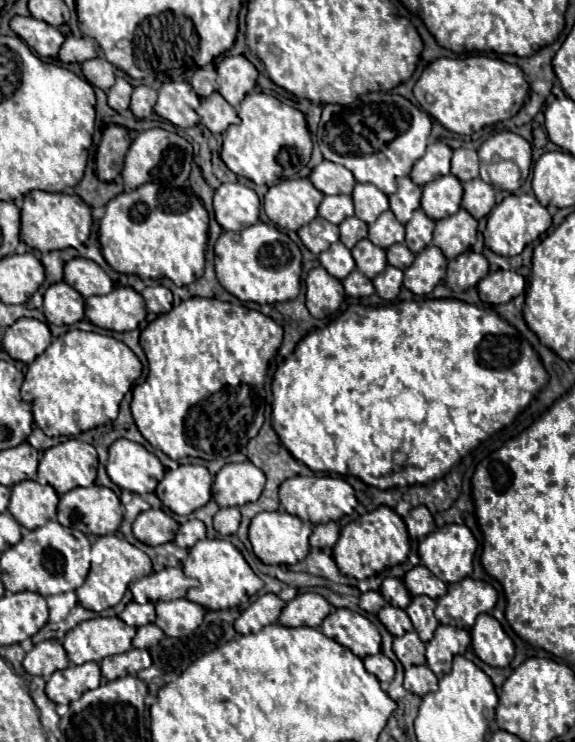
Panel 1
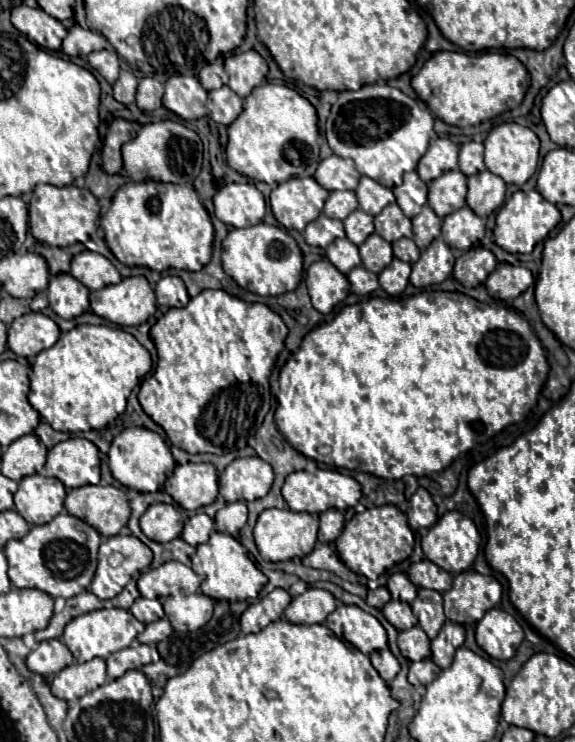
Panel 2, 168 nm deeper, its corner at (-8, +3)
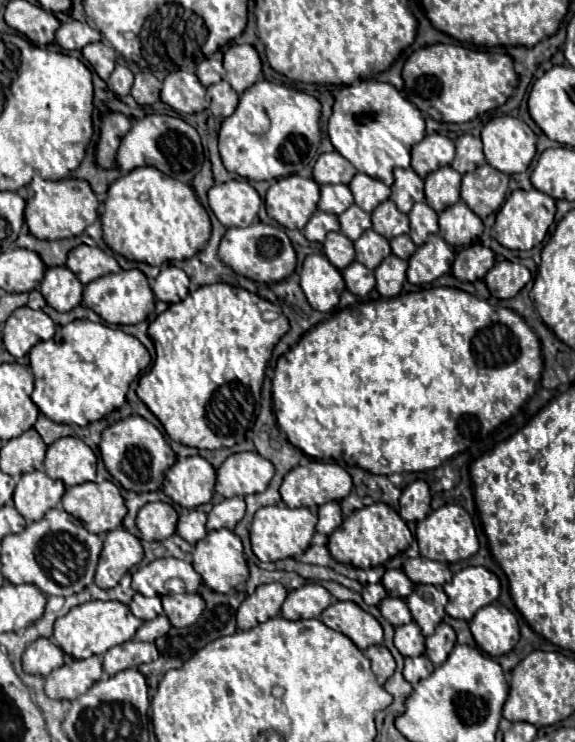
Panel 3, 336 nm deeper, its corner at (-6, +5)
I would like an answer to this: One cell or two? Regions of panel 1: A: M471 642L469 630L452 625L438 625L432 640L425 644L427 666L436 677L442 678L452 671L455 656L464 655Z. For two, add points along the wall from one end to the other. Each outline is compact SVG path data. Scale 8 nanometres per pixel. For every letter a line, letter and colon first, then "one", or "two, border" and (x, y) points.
A: one

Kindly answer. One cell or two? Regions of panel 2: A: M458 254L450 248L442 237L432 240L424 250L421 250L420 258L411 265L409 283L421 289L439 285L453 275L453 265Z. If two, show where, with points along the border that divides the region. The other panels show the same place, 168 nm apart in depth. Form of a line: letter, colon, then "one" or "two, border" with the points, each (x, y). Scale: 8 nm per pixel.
A: one

